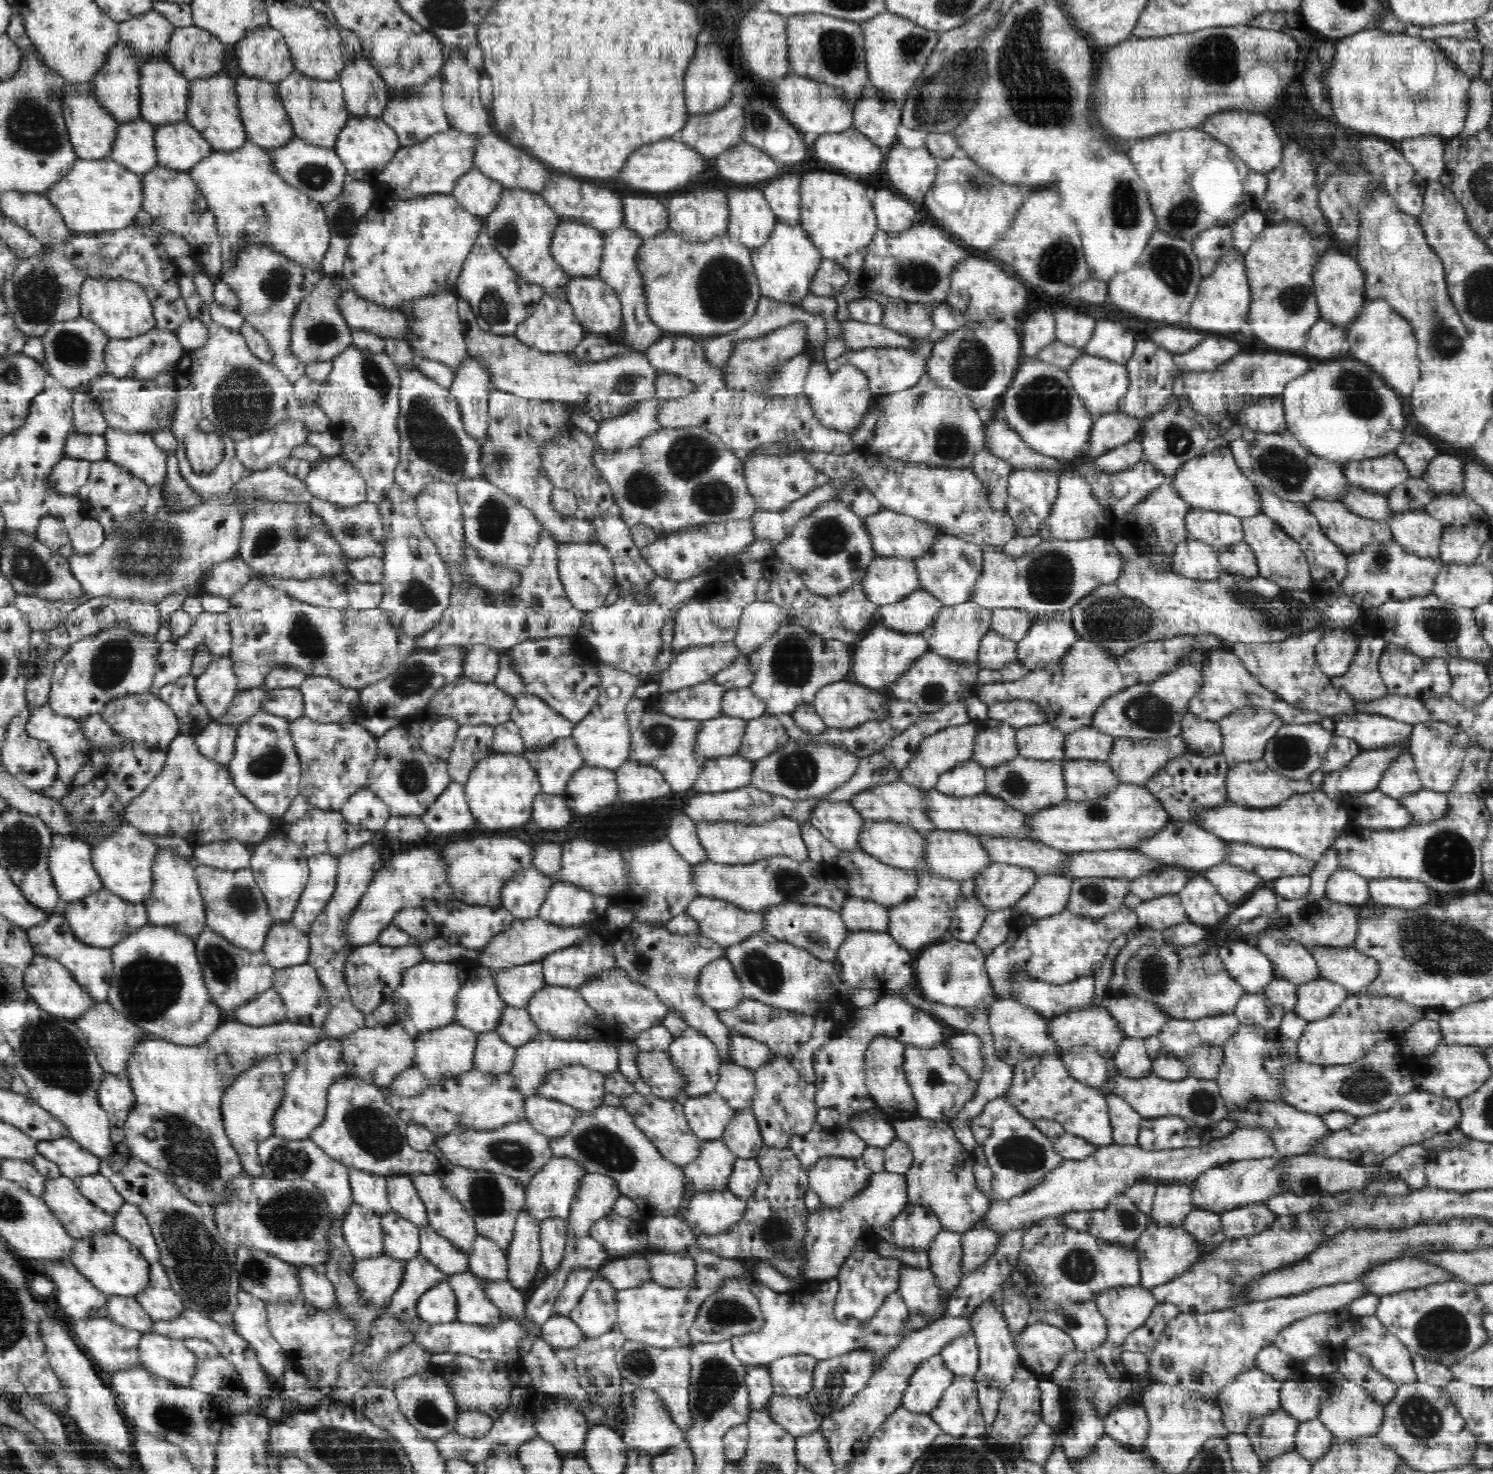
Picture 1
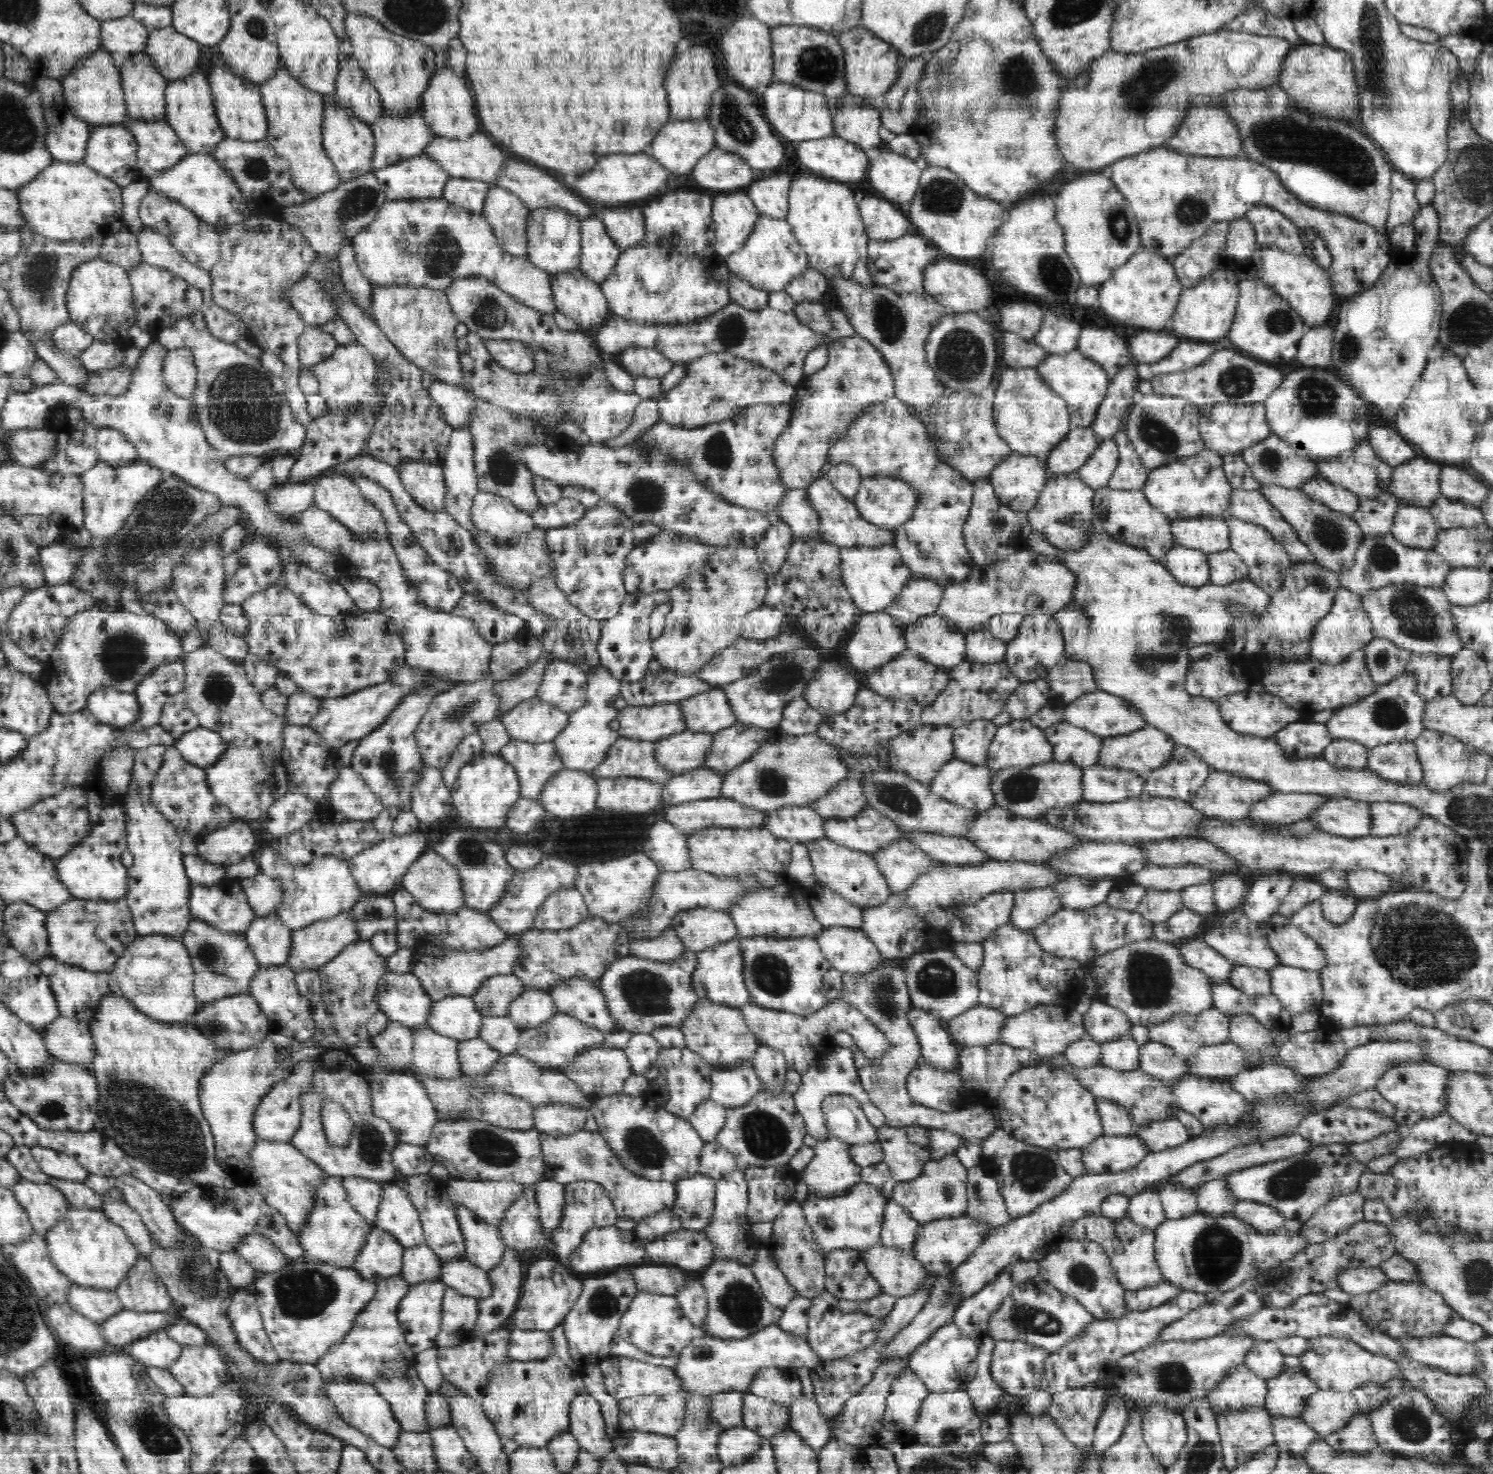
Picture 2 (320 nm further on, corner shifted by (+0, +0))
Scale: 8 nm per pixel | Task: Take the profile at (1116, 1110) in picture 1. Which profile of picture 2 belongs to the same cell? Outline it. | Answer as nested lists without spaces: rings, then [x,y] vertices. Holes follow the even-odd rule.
[[[1098,1098],[1097,1111],[1101,1116],[1103,1132],[1106,1135],[1136,1135],[1139,1124],[1134,1121],[1130,1111],[1108,1099]]]

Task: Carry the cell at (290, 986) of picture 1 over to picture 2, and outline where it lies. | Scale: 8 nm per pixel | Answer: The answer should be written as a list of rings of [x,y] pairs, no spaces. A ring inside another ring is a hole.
[[[285,964],[273,967],[260,967],[249,984],[249,992],[266,1015],[269,1032],[289,1034],[295,1040],[304,1042],[315,1035],[315,1022],[309,1000],[298,992],[295,971]]]

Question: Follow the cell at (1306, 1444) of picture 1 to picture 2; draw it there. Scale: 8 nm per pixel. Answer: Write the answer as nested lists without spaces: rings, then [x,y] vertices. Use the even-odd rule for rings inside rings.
[[[1300,1416],[1271,1418],[1275,1445],[1280,1453],[1289,1453],[1292,1456],[1302,1456],[1307,1448],[1320,1437],[1313,1428],[1310,1428]]]

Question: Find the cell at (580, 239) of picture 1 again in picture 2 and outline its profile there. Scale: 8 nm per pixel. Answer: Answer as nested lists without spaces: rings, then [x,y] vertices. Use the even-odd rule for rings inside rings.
[[[556,208],[531,210],[526,223],[526,257],[532,263],[552,275],[572,271],[579,266],[581,257],[581,220],[570,212],[558,212]],[[554,220],[566,220],[566,232],[554,232]]]

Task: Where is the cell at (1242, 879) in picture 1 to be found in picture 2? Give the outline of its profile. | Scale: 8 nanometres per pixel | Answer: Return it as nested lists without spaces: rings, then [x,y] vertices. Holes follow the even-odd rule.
[[[1217,874],[1213,883],[1213,897],[1218,910],[1237,910],[1246,896],[1246,882],[1242,876]]]

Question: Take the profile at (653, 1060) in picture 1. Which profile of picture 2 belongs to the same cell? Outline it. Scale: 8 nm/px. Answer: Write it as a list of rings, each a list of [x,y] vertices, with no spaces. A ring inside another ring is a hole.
[[[606,1042],[578,1054],[576,1060],[558,1070],[593,1098],[622,1093],[624,1082],[632,1075],[625,1050]]]

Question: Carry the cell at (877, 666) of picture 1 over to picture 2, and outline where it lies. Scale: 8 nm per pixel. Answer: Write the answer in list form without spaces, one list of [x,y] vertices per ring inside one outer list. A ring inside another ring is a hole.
[[[885,611],[864,613],[857,618],[848,639],[844,642],[844,660],[850,662],[858,672],[868,676],[907,649],[903,631],[903,627],[899,626],[894,617]]]

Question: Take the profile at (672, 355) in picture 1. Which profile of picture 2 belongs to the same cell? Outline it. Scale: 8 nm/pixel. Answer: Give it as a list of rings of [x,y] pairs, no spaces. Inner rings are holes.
[[[628,348],[620,352],[620,367],[633,376],[663,377],[674,363],[652,348]]]

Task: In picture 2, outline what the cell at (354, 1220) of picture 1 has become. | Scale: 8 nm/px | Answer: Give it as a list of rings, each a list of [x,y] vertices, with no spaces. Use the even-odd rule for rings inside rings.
[[[326,1176],[323,1183],[313,1190],[313,1201],[314,1206],[307,1216],[305,1227],[301,1231],[293,1231],[304,1249],[304,1258],[330,1263],[337,1268],[353,1267],[356,1256],[366,1245],[368,1235],[373,1229],[372,1223],[350,1204],[346,1189],[340,1186],[336,1178]]]

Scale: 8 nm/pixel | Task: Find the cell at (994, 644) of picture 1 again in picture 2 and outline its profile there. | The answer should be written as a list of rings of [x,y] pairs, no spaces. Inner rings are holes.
[[[969,632],[965,635],[968,661],[982,664],[997,663],[1004,660],[1007,643],[990,636],[991,632]]]

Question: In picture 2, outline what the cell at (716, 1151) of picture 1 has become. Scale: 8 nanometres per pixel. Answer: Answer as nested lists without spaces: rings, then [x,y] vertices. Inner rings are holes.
[[[716,1140],[705,1143],[701,1150],[699,1173],[714,1180],[724,1178],[725,1174],[737,1169],[736,1159]]]

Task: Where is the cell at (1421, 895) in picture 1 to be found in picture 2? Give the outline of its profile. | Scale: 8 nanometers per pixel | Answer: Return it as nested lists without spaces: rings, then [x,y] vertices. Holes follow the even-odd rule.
[[[1358,869],[1345,871],[1347,888],[1346,892],[1352,896],[1364,899],[1381,897],[1390,892],[1392,879],[1381,872],[1370,869]]]

